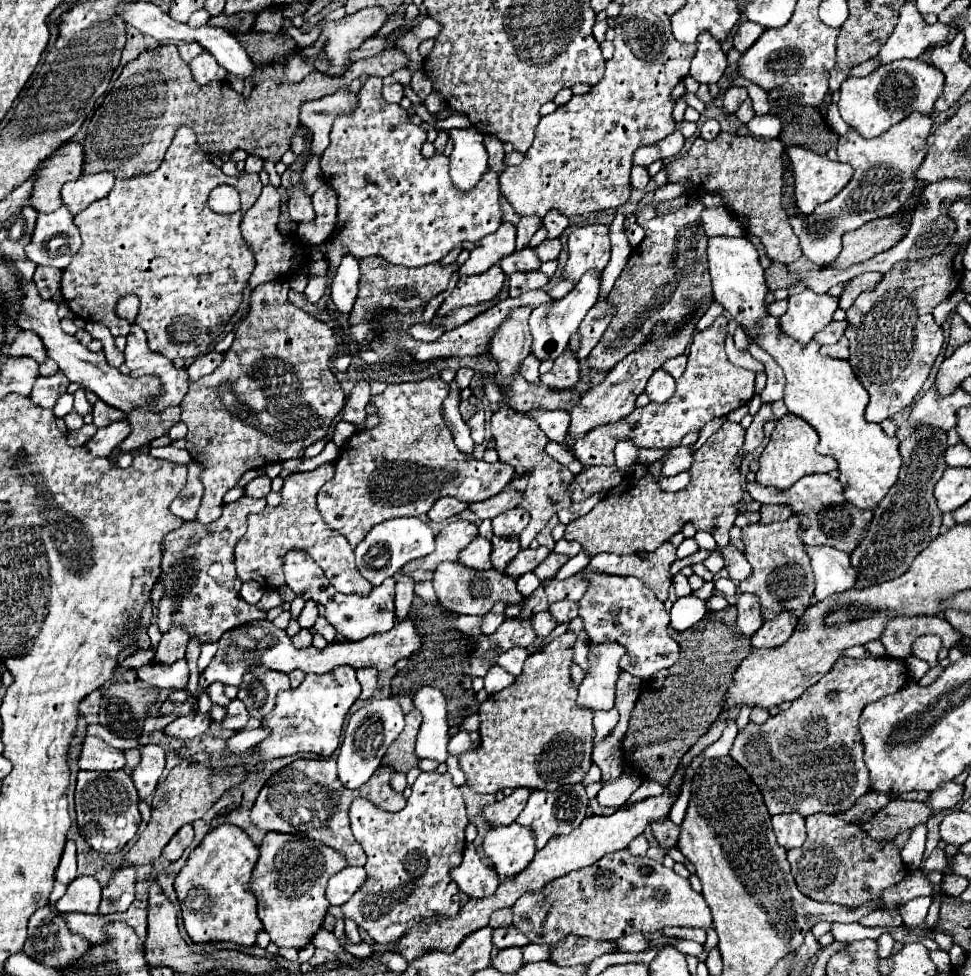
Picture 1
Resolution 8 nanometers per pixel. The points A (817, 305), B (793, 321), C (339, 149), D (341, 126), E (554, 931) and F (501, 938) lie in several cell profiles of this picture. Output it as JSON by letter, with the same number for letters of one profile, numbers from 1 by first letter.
{"A":1,"B":1,"C":2,"D":2,"E":3,"F":4}

